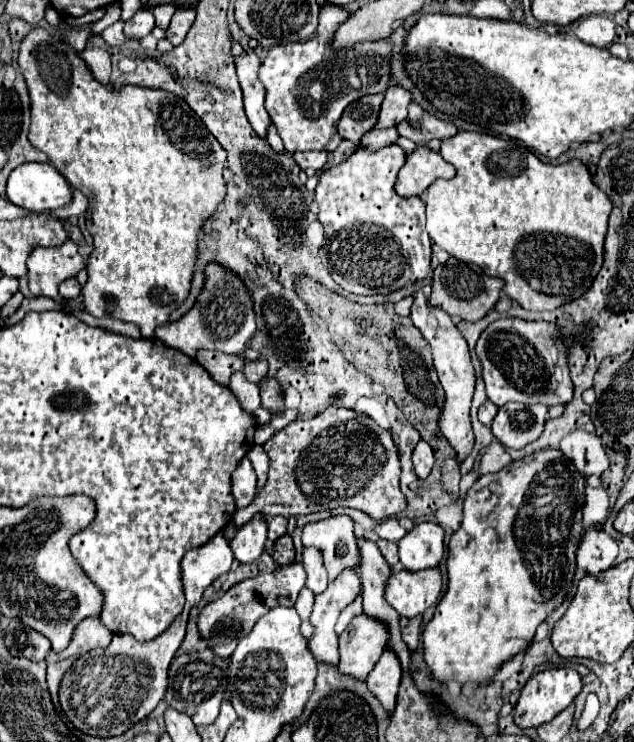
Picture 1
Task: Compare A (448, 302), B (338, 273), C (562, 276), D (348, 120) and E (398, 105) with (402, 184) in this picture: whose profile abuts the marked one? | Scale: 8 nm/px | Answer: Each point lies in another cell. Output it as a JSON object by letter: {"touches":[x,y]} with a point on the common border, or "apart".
{"A":"apart","B":{"touches":[395,182]},"C":{"touches":[442,178]},"D":"apart","E":"apart"}

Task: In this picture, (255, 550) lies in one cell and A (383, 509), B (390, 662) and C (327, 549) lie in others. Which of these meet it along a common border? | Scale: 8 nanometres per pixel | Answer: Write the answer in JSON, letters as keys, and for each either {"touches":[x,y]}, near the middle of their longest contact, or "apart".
{"A":{"touches":[252,519]},"B":"apart","C":"apart"}

